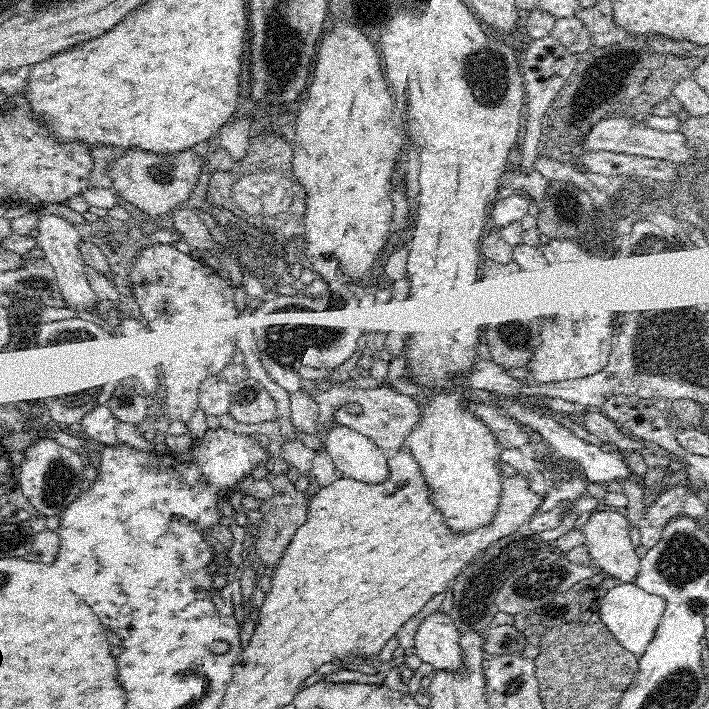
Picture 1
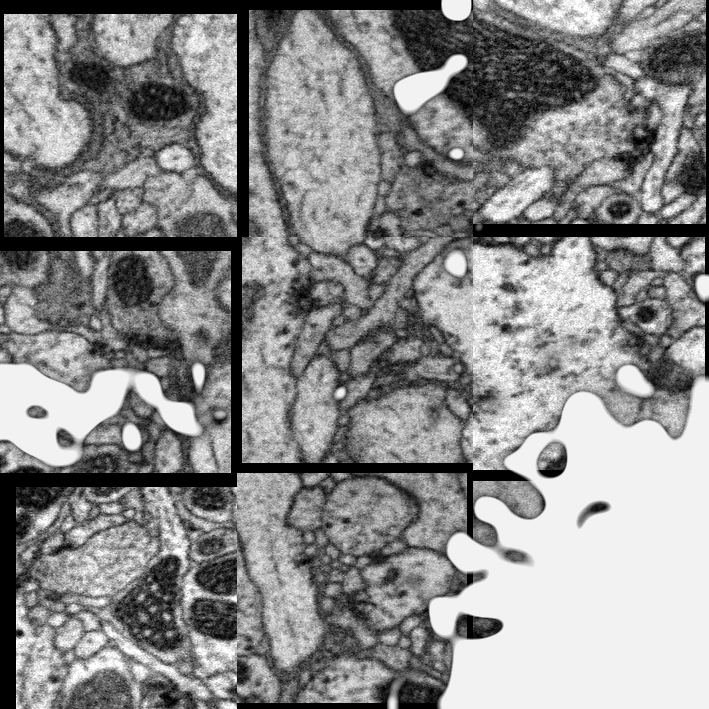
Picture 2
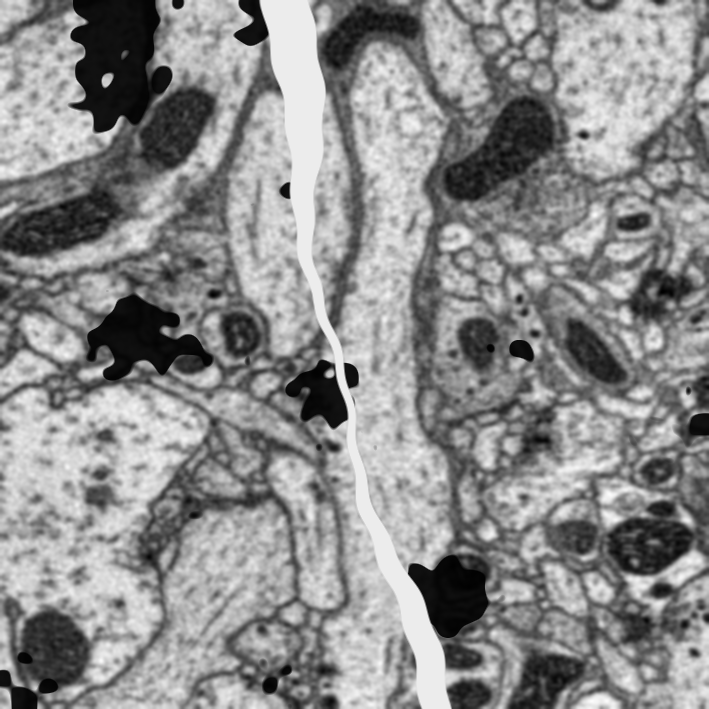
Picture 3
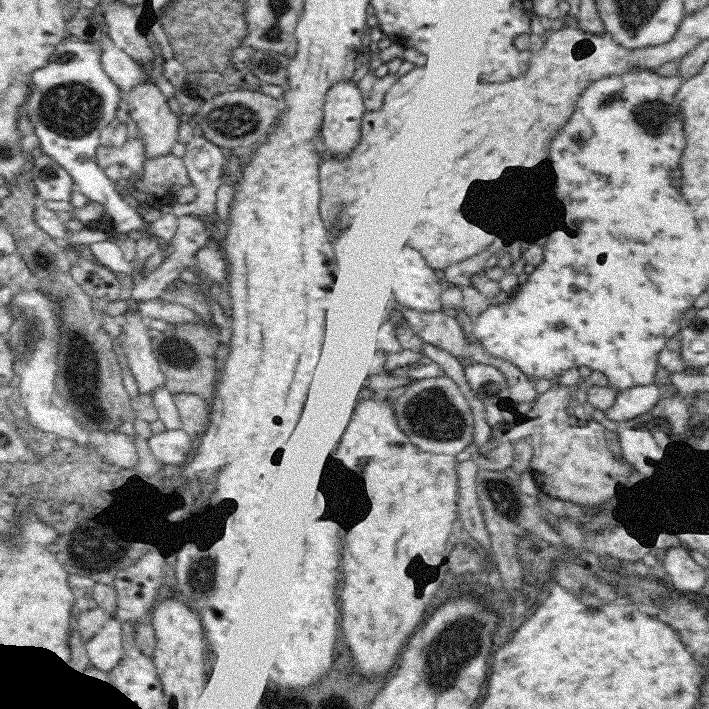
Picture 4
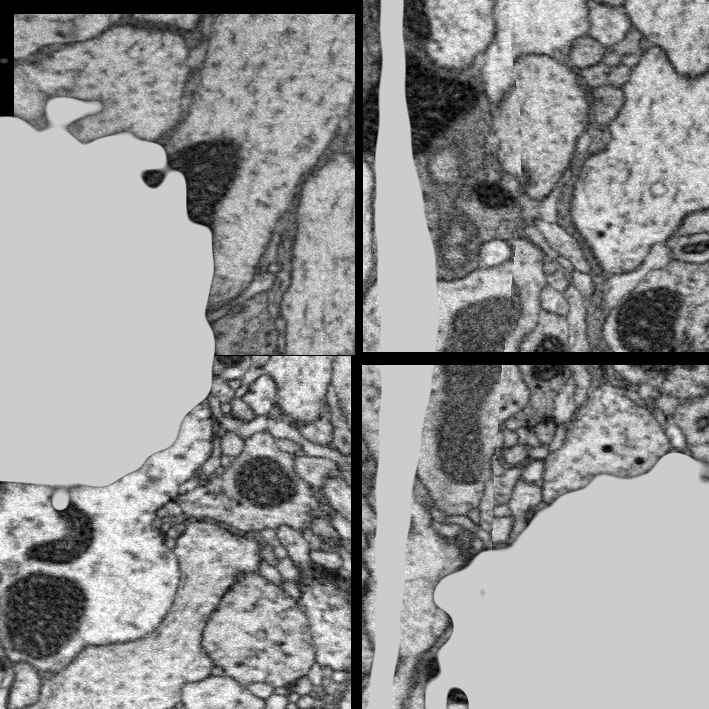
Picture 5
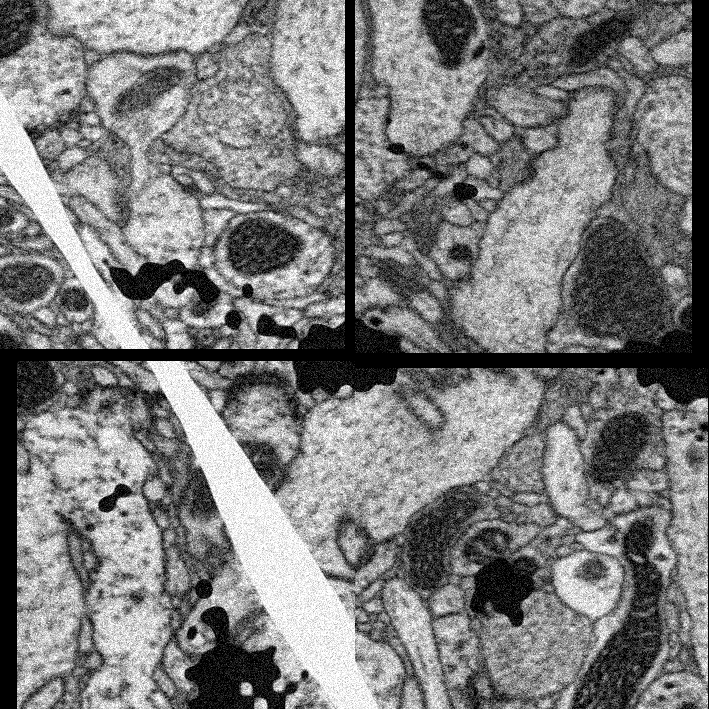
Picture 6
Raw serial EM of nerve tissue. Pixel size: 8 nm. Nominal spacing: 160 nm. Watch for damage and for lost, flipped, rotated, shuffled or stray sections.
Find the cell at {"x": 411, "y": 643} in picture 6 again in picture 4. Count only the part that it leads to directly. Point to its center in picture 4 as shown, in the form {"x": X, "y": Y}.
{"x": 342, "y": 111}

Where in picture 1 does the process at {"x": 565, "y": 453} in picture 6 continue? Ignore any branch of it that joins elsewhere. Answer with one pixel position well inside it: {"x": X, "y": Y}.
{"x": 606, "y": 531}

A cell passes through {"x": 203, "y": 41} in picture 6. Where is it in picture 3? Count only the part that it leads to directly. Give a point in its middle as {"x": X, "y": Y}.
{"x": 60, "y": 92}

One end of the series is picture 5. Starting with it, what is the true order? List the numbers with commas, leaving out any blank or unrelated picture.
5, 2, 3, 4, 1, 6

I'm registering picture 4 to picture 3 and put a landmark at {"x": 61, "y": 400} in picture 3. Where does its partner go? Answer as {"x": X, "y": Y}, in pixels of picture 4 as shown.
{"x": 597, "y": 372}

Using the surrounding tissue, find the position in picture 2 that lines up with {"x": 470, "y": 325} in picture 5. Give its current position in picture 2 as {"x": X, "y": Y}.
{"x": 219, "y": 228}

